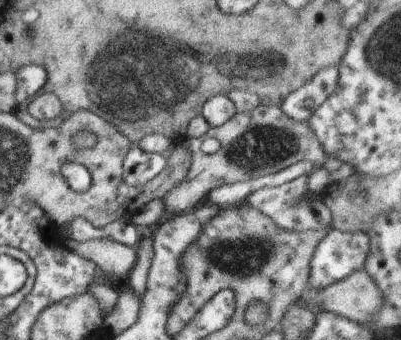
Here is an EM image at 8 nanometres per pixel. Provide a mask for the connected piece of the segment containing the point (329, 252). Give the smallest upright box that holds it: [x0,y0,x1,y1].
[309,229,370,290]

